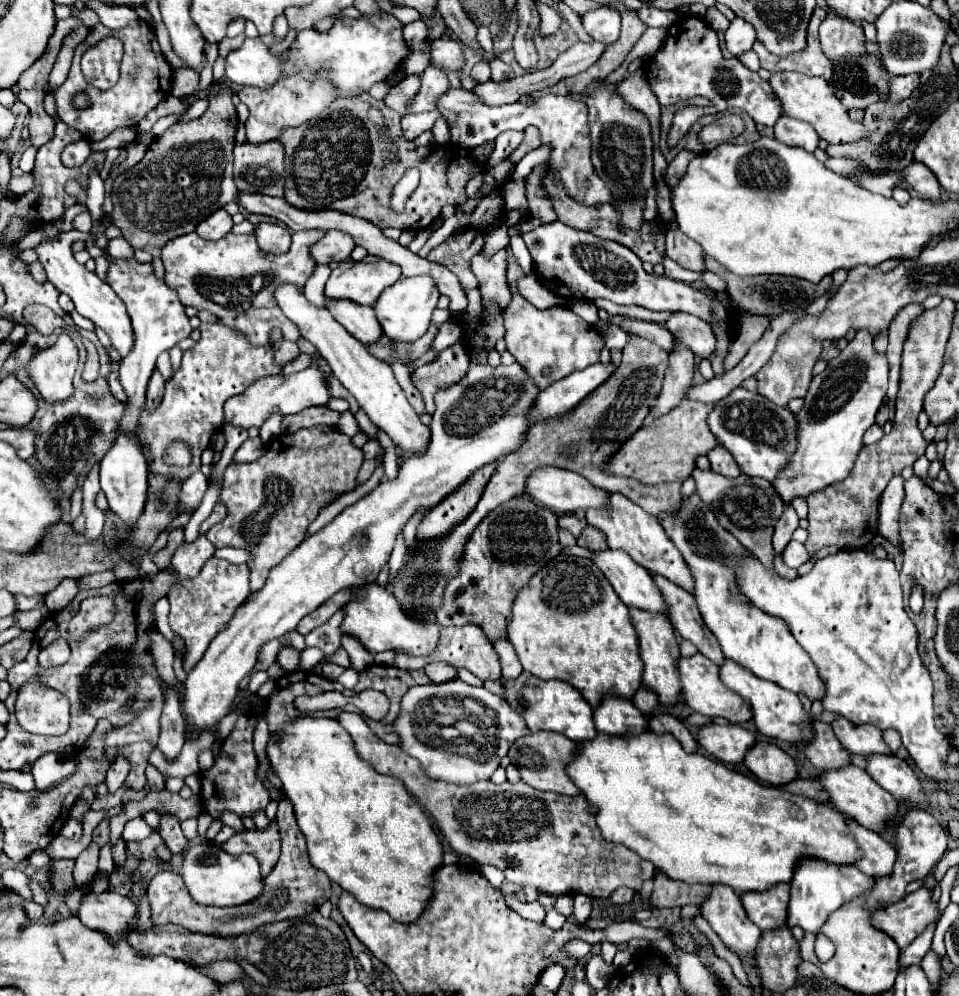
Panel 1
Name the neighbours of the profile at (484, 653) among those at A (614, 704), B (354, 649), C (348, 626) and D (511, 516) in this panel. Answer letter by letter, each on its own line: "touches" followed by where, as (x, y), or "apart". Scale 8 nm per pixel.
A: apart
B: apart
C: touches (437, 644)
D: touches (474, 624)

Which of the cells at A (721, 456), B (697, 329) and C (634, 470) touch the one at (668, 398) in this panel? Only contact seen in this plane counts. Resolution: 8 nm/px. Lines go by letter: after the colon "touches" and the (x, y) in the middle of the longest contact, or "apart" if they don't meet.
A: apart
B: touches (686, 344)
C: touches (664, 414)

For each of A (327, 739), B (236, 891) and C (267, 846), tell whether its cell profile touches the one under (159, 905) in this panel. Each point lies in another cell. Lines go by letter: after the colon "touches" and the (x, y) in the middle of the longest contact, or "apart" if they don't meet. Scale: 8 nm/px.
A: touches (305, 840)
B: touches (218, 905)
C: touches (280, 848)

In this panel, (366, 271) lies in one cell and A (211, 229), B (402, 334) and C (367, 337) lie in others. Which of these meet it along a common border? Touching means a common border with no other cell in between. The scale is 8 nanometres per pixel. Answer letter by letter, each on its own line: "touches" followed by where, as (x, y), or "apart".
A: apart
B: touches (384, 289)
C: touches (351, 301)

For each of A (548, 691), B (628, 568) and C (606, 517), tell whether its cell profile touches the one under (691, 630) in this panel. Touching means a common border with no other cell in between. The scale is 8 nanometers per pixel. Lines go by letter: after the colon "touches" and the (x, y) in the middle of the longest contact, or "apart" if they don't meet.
A: apart
B: touches (661, 593)
C: touches (673, 583)

